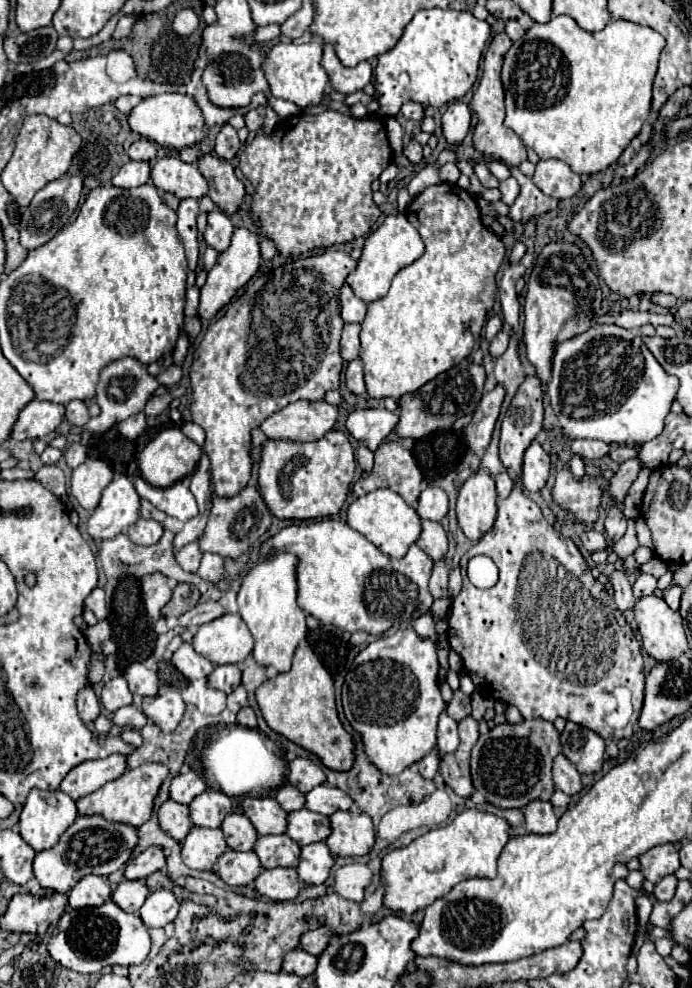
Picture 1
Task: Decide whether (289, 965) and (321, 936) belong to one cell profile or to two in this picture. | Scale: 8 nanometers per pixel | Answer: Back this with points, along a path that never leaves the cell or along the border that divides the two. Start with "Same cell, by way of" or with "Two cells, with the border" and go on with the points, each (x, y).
Two cells, with the border (299, 947), (305, 950), (305, 952), (309, 952), (309, 954), (314, 954), (318, 957)

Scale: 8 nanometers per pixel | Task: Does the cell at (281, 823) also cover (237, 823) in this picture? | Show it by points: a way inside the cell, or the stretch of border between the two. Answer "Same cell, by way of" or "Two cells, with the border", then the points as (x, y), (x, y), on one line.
Two cells, with the border (239, 809), (247, 818), (249, 818), (251, 824), (253, 824), (254, 829), (257, 831), (258, 835)

